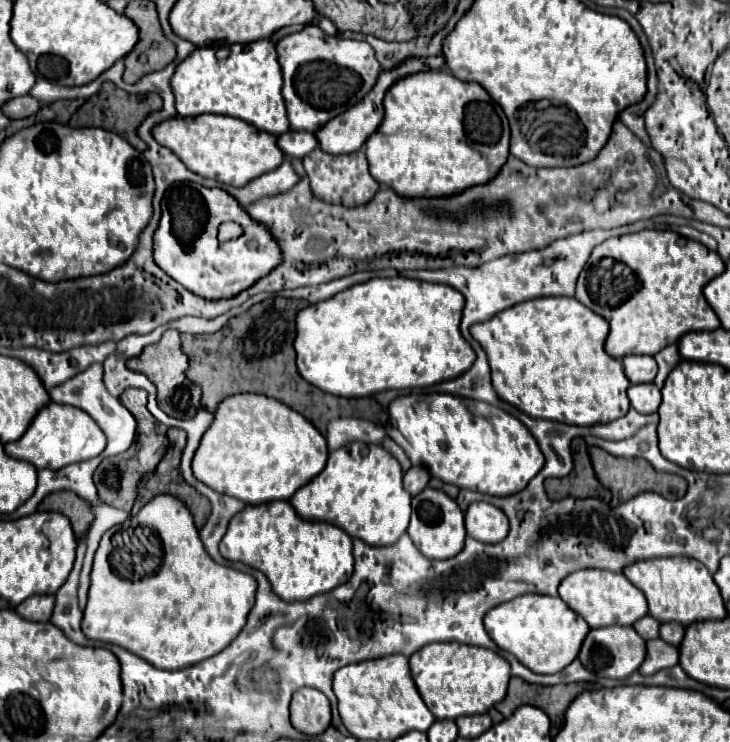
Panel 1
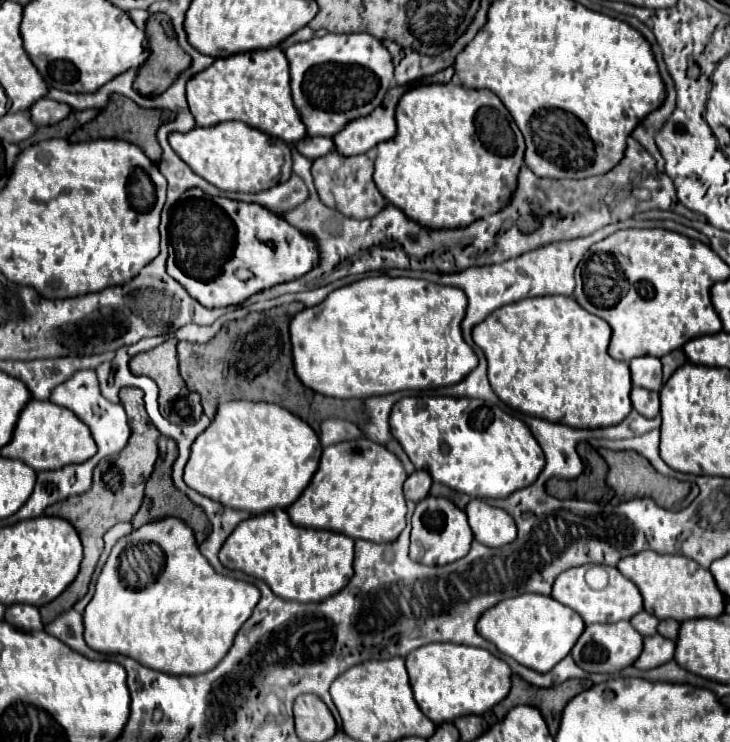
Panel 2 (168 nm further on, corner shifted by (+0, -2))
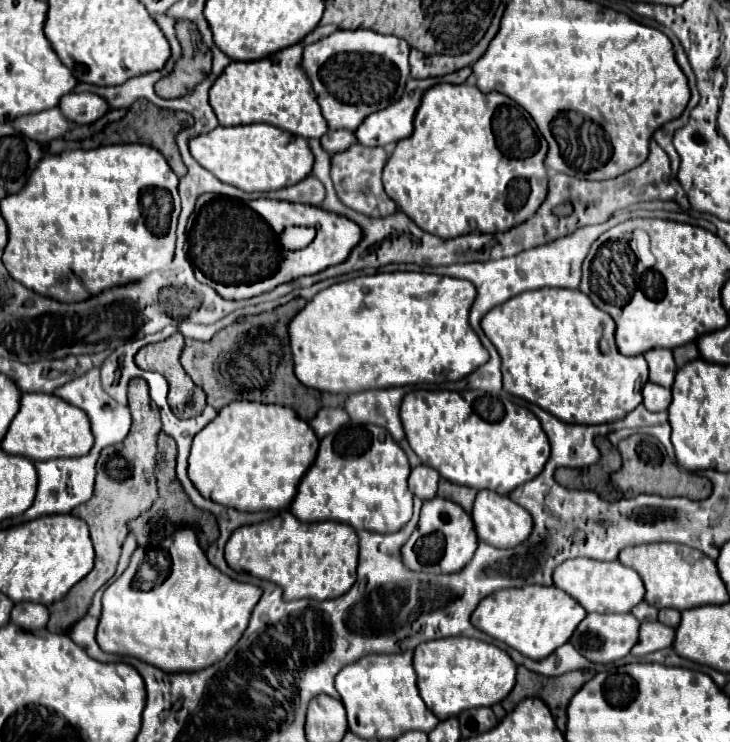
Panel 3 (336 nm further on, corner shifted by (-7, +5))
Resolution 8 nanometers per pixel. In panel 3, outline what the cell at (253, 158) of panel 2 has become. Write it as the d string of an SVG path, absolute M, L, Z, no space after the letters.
M256 123L246 127L218 127L190 141L192 157L222 183L242 191L276 191L300 183L312 173L314 155L304 137L290 135L278 127Z

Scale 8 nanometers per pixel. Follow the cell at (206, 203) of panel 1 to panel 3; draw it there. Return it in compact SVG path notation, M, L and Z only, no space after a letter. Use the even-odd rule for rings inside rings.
M216 197L200 209L190 237L192 265L206 277L200 281L212 285L212 289L216 289L224 299L250 299L272 291L282 283L304 275L314 275L330 265L344 263L350 251L362 241L362 229L348 217L306 203L288 203L276 199L238 201L230 197ZM292 225L314 227L316 239L300 251L284 251L278 235Z

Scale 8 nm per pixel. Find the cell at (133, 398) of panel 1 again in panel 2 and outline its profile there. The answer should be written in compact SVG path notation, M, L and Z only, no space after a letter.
M123 388L121 394L121 404L129 416L129 426L131 426L131 438L129 444L125 446L125 450L117 456L117 458L109 458L109 460L101 460L95 466L95 474L93 474L93 488L85 494L73 496L73 498L65 498L61 500L61 518L67 518L75 528L77 534L81 538L83 544L83 562L81 562L81 572L77 574L77 580L73 580L73 584L69 584L69 588L65 588L65 592L61 592L61 596L57 596L57 600L43 604L41 610L41 618L43 622L51 622L53 618L57 618L61 612L73 608L73 604L77 600L81 600L87 592L93 568L99 560L99 554L103 550L103 534L119 522L129 522L137 508L141 506L143 500L143 490L145 490L145 482L153 472L153 466L159 458L159 438L161 432L153 426L153 422L149 420L147 412L145 412L145 404L143 404L143 390L139 388Z

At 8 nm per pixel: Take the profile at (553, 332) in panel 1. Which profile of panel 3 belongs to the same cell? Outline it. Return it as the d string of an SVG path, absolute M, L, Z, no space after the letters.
M542 287L526 291L494 307L482 319L482 329L502 357L504 391L544 411L560 417L560 421L576 425L612 423L628 415L642 403L642 387L648 381L648 365L644 357L626 357L614 343L616 325L612 317L598 307L580 289Z

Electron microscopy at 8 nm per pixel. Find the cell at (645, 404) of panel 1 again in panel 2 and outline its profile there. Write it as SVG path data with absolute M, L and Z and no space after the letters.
M633 388L631 390L631 404L641 416L655 418L659 414L659 392L645 390L645 388Z

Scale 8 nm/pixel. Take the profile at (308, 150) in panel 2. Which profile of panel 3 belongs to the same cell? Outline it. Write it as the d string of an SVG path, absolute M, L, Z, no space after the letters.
M340 129L340 131L328 131L324 135L324 139L320 139L320 141L322 141L324 149L334 155L334 153L348 149L352 143L356 143L356 135L348 129Z

